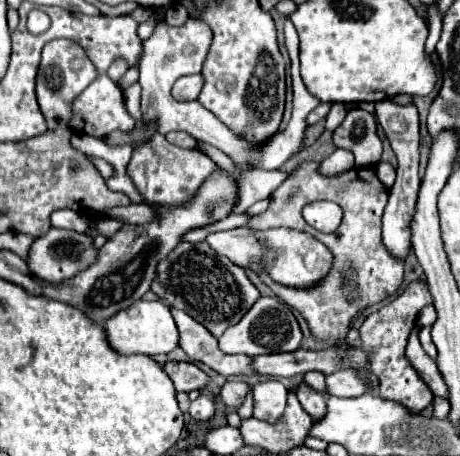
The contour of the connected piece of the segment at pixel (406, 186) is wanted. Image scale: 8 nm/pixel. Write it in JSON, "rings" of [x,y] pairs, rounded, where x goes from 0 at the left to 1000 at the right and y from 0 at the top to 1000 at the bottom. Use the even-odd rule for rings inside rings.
{"rings":[[[830,219],[817,228],[817,259],[822,272],[835,281],[852,327],[857,329],[865,366],[865,390],[857,399],[857,408],[848,412],[848,434],[835,461],[835,478],[830,478],[830,522],[839,544],[848,548],[848,557],[865,570],[887,561],[891,548],[891,482],[896,482],[896,465],[904,452],[904,434],[909,434],[909,408],[913,408],[911,386],[911,346],[913,346],[913,259],[909,241],[900,228],[857,228],[848,219]]]}

